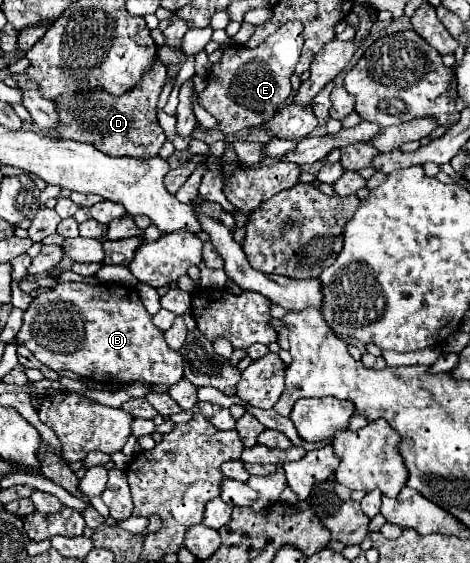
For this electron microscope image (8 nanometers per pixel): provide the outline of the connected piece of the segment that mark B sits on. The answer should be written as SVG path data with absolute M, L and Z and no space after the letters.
M62 282L56 288L38 294L24 314L24 324L16 340L18 344L26 346L44 366L56 372L70 370L82 378L92 378L96 382L114 386L124 386L130 382L172 386L182 378L184 372L182 354L166 344L164 332L152 324L152 318L142 306L138 292L122 284L90 286L86 282Z

